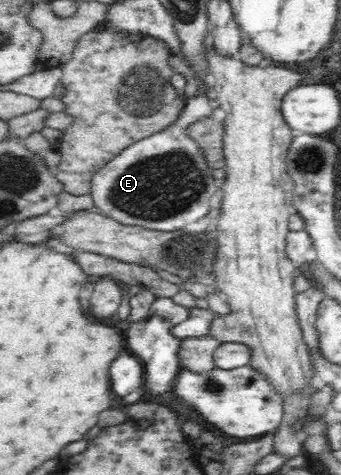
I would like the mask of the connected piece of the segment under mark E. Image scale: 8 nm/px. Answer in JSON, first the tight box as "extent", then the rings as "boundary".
{"extent":[90,93,218,232],"boundary":[[[206,93],[185,99],[182,112],[172,126],[126,146],[115,155],[113,161],[109,161],[107,165],[101,166],[99,171],[94,172],[91,175],[93,179],[90,182],[90,194],[97,211],[123,225],[162,232],[181,231],[189,223],[195,223],[202,217],[206,217],[211,210],[211,197],[218,187],[215,186],[212,176],[213,169],[208,166],[204,153],[187,129],[200,119],[209,117],[215,105]]]}

